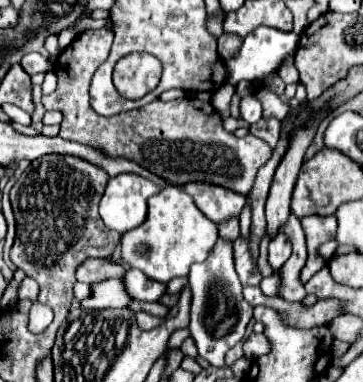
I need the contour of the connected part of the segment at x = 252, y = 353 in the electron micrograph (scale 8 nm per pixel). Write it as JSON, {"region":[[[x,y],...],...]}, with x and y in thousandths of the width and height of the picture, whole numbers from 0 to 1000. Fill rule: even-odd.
{"region":[[[719,872],[719,877],[686,877],[680,887],[675,887],[675,898],[669,898],[669,924],[675,924],[675,935],[680,940],[708,940],[708,935],[719,935],[719,929],[730,929],[730,924],[741,924],[741,898],[730,893],[730,877]]]}

